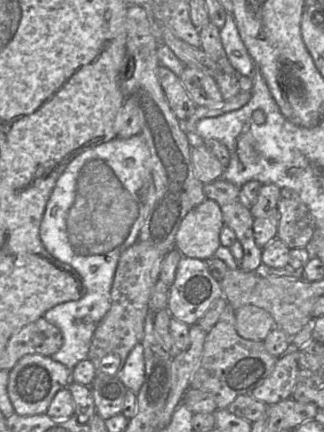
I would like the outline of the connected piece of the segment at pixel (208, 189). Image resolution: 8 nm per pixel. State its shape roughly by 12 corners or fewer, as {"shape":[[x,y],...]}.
{"shape":[[222,178],[203,186],[218,204],[223,225],[243,248],[238,267],[255,270],[262,248],[253,236],[254,217],[240,201],[240,187]]}

